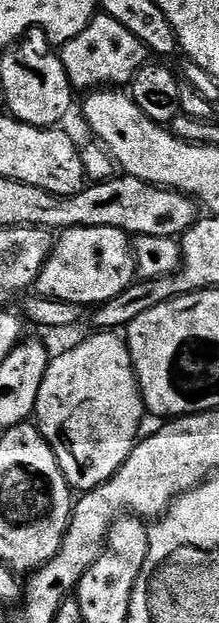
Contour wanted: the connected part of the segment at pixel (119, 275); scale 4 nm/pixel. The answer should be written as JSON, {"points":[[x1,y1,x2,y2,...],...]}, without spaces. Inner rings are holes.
{"points":[[74,227,55,238,52,256,34,286,42,297,85,307,99,307,137,280,134,241,114,227]]}

